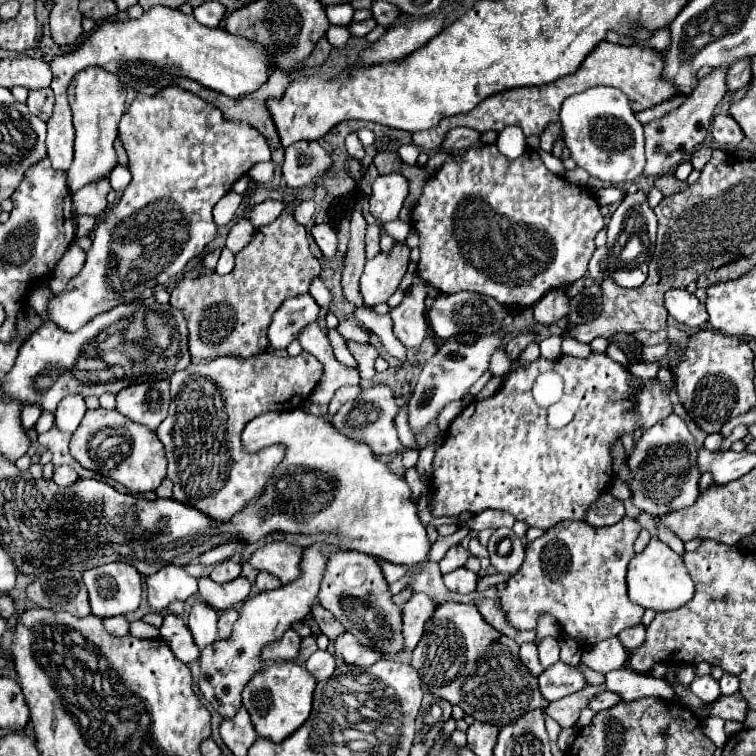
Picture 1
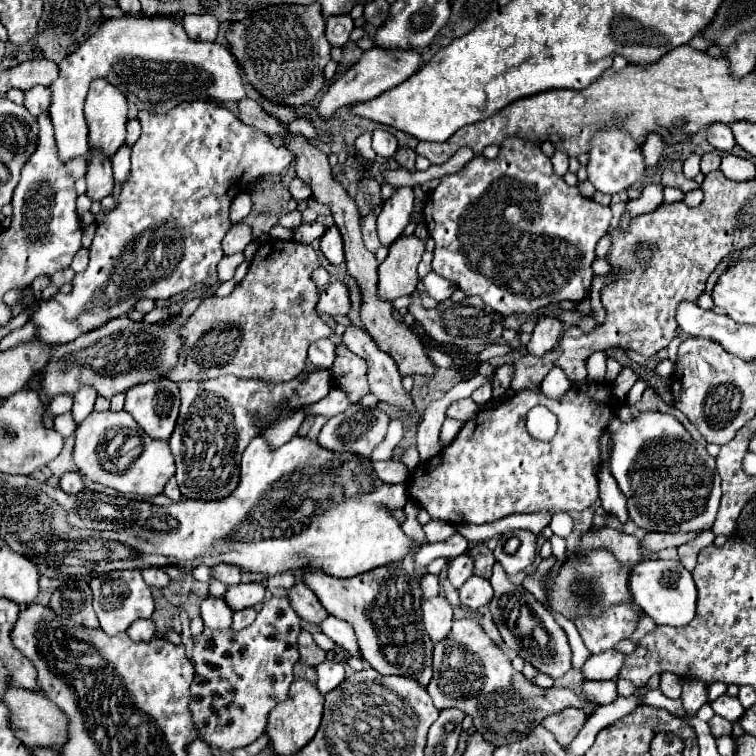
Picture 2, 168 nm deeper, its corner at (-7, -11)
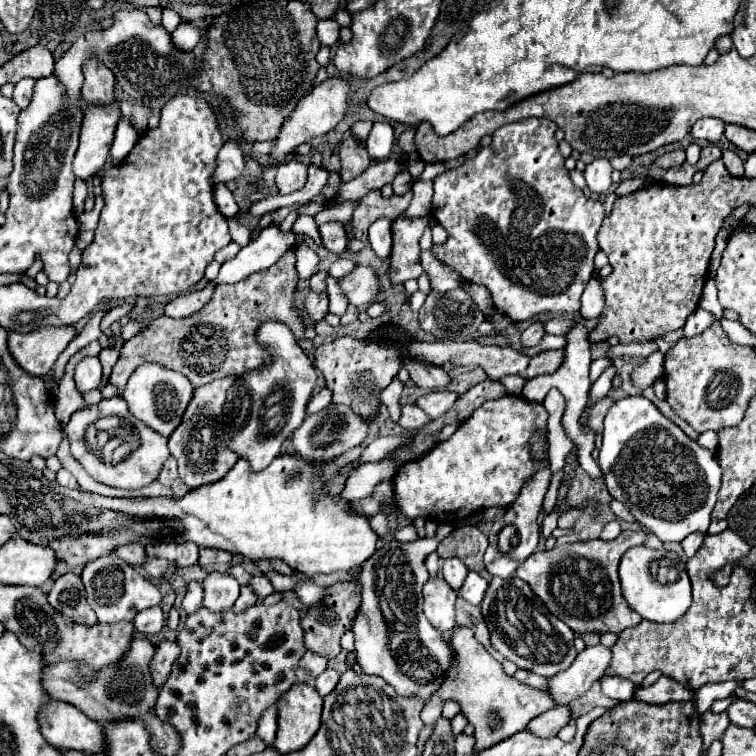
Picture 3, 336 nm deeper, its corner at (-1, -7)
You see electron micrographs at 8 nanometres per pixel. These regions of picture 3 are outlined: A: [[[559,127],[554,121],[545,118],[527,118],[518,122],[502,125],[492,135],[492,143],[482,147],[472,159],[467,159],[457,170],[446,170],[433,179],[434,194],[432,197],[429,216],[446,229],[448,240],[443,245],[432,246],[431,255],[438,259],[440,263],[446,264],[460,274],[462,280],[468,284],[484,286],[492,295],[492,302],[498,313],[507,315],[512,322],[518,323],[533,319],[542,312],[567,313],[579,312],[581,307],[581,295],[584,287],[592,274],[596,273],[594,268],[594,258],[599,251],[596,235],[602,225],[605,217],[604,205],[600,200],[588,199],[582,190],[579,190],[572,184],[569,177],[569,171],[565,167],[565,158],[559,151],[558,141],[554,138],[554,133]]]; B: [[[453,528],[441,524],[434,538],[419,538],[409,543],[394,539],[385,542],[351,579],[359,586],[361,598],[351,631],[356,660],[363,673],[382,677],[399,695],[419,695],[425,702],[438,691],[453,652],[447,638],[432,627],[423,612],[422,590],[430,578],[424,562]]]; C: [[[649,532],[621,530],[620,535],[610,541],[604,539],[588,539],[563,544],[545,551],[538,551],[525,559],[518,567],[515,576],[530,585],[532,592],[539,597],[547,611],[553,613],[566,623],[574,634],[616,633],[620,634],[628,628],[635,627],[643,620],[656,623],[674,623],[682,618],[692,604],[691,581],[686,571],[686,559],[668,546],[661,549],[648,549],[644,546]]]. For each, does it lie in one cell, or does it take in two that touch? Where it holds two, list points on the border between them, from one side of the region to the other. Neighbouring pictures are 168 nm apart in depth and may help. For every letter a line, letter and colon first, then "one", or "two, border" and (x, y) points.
A: one
B: one
C: two, border (643, 545), (629, 548), (621, 556), (618, 566), (621, 592), (642, 620)

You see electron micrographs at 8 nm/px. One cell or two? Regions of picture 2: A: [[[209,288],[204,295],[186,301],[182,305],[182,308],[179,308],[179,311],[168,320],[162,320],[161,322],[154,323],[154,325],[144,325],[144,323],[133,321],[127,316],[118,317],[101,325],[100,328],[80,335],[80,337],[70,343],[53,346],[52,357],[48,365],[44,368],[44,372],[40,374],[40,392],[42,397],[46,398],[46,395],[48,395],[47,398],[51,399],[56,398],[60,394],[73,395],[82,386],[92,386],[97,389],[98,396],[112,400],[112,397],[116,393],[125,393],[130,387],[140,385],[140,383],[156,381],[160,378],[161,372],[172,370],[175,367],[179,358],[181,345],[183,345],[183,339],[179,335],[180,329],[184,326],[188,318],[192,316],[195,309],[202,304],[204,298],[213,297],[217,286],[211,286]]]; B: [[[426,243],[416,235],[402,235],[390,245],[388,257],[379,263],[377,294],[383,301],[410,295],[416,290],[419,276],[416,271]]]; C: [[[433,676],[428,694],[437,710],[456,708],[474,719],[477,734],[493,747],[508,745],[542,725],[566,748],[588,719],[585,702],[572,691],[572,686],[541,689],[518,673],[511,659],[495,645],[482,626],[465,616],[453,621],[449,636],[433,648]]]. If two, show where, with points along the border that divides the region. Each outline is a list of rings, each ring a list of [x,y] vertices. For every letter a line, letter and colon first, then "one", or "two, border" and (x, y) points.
A: one
B: one
C: two, border (584, 710), (576, 706), (567, 707), (549, 714), (542, 720), (541, 724)

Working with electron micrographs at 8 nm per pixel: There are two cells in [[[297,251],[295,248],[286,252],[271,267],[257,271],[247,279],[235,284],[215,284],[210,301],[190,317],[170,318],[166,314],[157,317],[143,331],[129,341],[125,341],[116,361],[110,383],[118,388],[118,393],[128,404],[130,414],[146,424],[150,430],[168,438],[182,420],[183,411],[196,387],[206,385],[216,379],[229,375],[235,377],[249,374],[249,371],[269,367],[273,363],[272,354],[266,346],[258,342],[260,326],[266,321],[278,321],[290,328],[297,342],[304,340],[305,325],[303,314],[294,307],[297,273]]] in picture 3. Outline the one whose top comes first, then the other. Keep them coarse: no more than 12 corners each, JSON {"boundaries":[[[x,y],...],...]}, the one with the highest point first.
{"boundaries":[[[297,251],[215,284],[190,317],[157,317],[125,341],[119,395],[156,363],[194,388],[269,367],[260,326],[304,340]],[[146,363],[120,395],[130,414],[168,438],[194,385]]]}

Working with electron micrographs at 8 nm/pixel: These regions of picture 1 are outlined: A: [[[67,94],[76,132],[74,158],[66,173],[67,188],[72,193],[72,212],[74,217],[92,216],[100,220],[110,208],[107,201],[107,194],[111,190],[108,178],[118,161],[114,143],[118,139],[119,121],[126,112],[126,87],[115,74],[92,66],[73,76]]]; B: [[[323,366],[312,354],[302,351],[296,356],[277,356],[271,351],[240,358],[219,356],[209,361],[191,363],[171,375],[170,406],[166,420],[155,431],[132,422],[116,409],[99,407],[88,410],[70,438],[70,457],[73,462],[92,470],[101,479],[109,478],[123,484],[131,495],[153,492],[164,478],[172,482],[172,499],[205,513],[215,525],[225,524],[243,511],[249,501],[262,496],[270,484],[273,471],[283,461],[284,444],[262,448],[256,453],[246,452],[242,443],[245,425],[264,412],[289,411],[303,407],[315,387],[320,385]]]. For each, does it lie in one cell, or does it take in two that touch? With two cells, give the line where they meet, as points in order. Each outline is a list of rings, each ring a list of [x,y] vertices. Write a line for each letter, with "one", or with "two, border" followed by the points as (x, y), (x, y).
A: two, border (107, 179), (91, 181), (72, 193)
B: two, border (155, 431), (156, 437), (164, 448), (167, 461), (166, 477)

